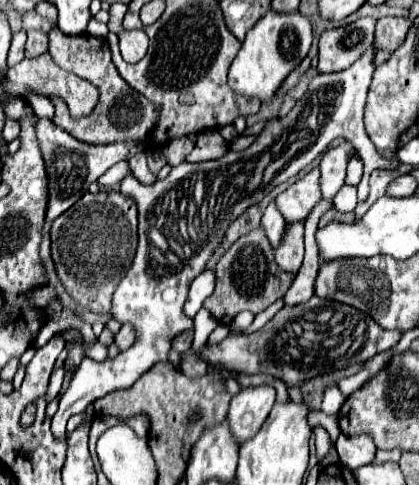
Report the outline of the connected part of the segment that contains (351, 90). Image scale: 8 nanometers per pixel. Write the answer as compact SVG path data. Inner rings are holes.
M369 46L351 68L335 72L335 74L317 74L301 100L293 106L293 110L283 118L273 118L265 124L255 142L241 152L227 152L217 160L207 160L199 164L181 162L171 168L165 180L157 180L153 186L143 186L135 180L133 174L127 174L121 180L121 192L131 196L139 208L139 246L133 258L131 268L119 282L113 294L113 316L119 322L131 322L137 330L137 342L121 352L119 356L105 360L103 364L87 364L87 358L81 362L79 370L73 376L73 386L67 388L67 396L61 398L59 410L53 416L53 436L63 438L67 434L65 424L69 416L81 414L89 404L107 396L115 390L131 388L153 364L167 360L169 352L169 334L177 336L185 330L193 328L193 320L183 314L183 304L187 300L189 284L201 270L205 262L221 244L225 230L229 224L243 214L249 206L257 204L269 190L277 184L297 176L305 166L309 166L335 138L349 140L359 152L364 164L364 172L357 186L358 202L364 201L366 183L373 170L395 170L401 162L397 156L387 158L381 156L373 142L365 134L363 126L363 108L367 100L367 90L371 84L371 76L375 72L373 66L375 48ZM333 88L333 104L329 100ZM321 112L321 124L319 124ZM275 164L271 170L271 180L267 180L265 166ZM155 234L155 242L161 242L163 248L169 248L173 254L161 252L151 258L151 236Z

